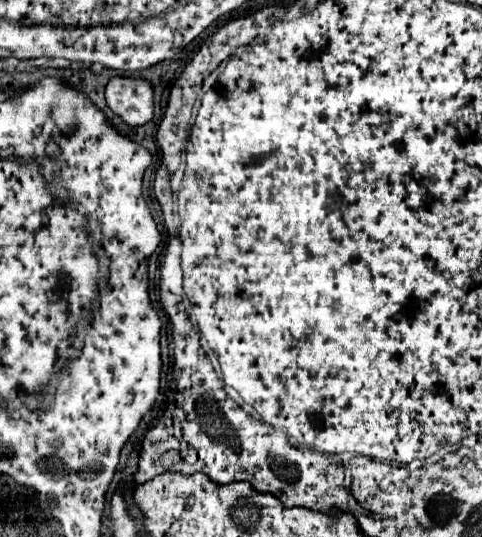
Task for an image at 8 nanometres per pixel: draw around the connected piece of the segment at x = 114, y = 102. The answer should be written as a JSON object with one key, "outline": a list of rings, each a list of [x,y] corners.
{"outline":[[[112,77],[106,85],[108,107],[128,125],[144,125],[154,115],[154,87],[146,79]]]}

